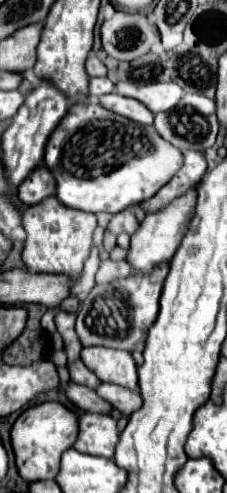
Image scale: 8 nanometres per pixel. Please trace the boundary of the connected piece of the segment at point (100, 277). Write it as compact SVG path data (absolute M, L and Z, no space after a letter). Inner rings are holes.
M108 258L100 264L100 270L96 274L96 282L112 282L116 278L126 278L130 272L132 272L132 268L126 258L124 260L110 260Z

